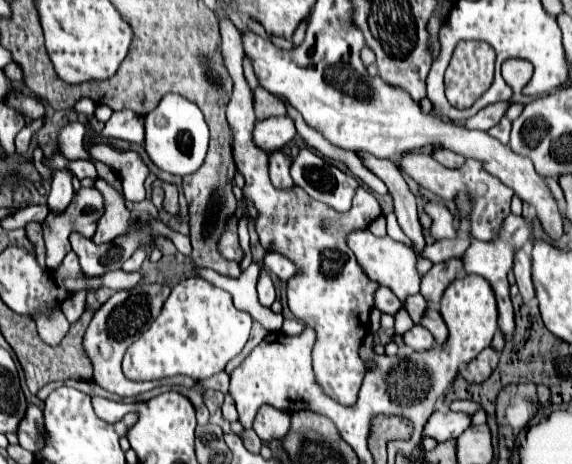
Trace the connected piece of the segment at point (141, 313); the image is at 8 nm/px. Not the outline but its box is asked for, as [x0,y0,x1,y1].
[84,281,170,397]

